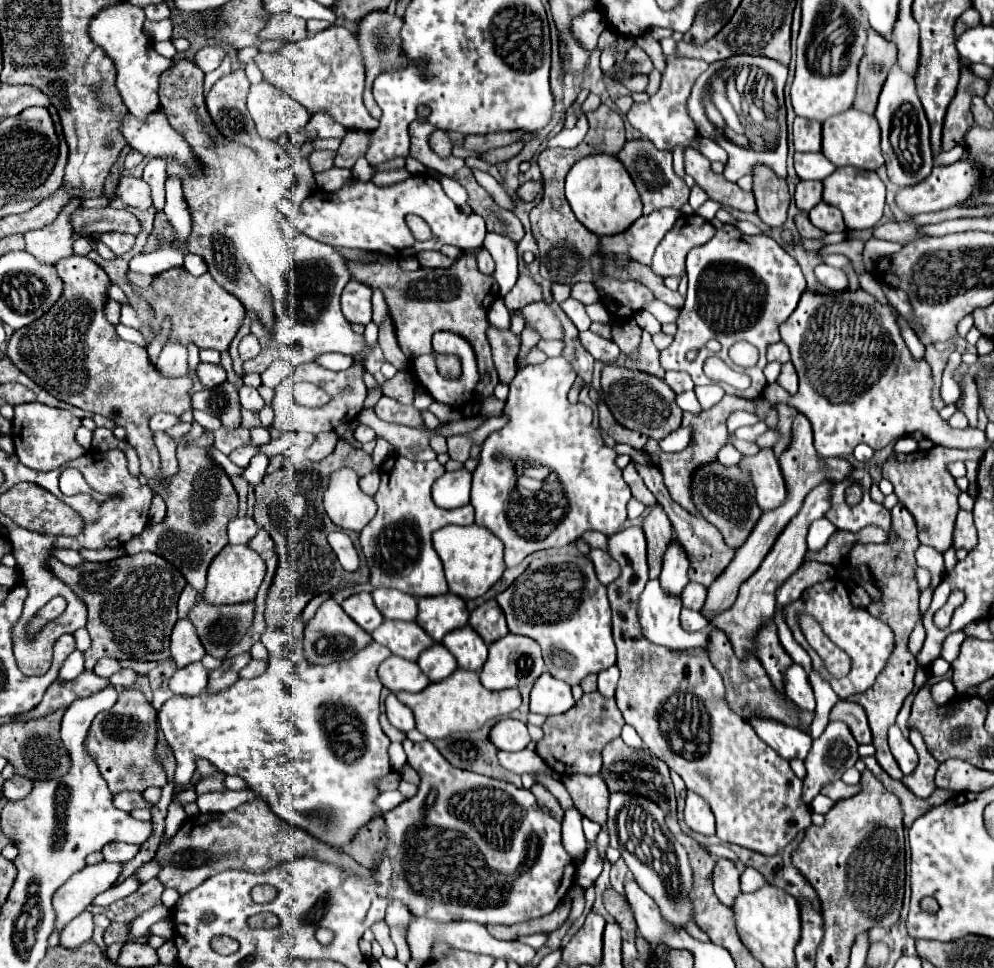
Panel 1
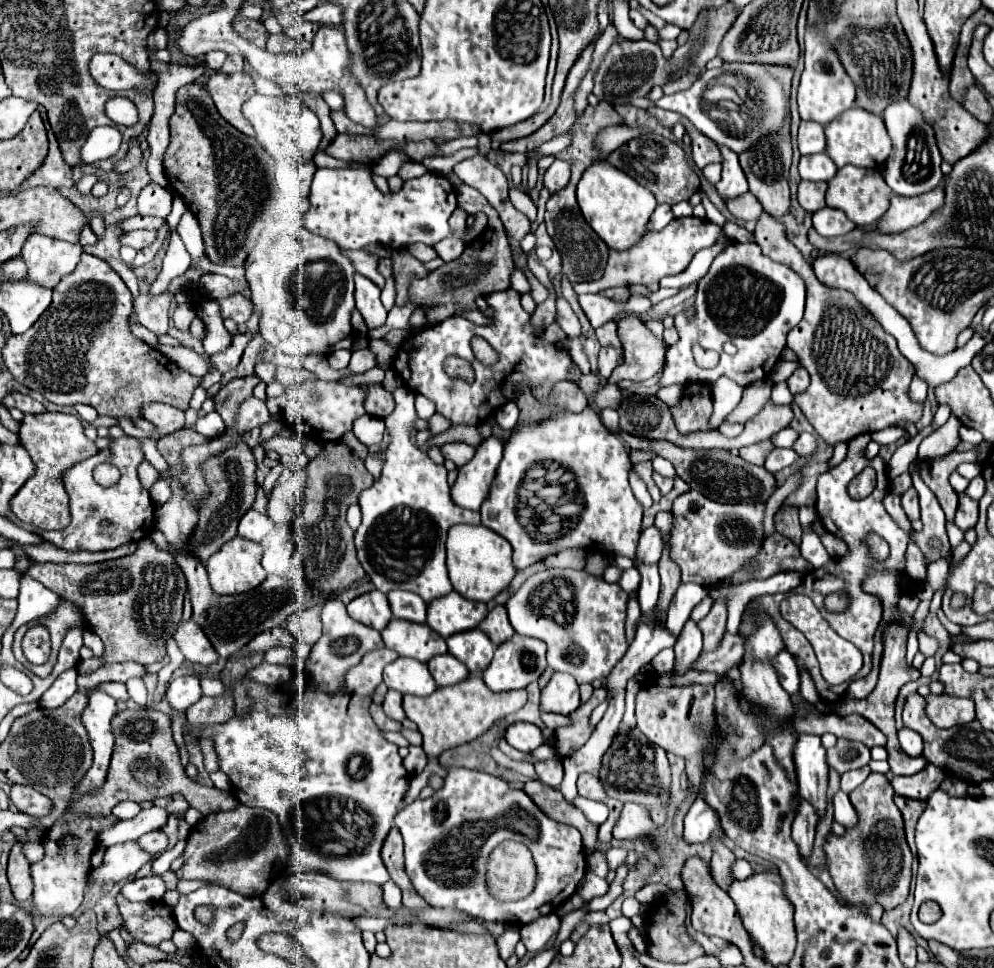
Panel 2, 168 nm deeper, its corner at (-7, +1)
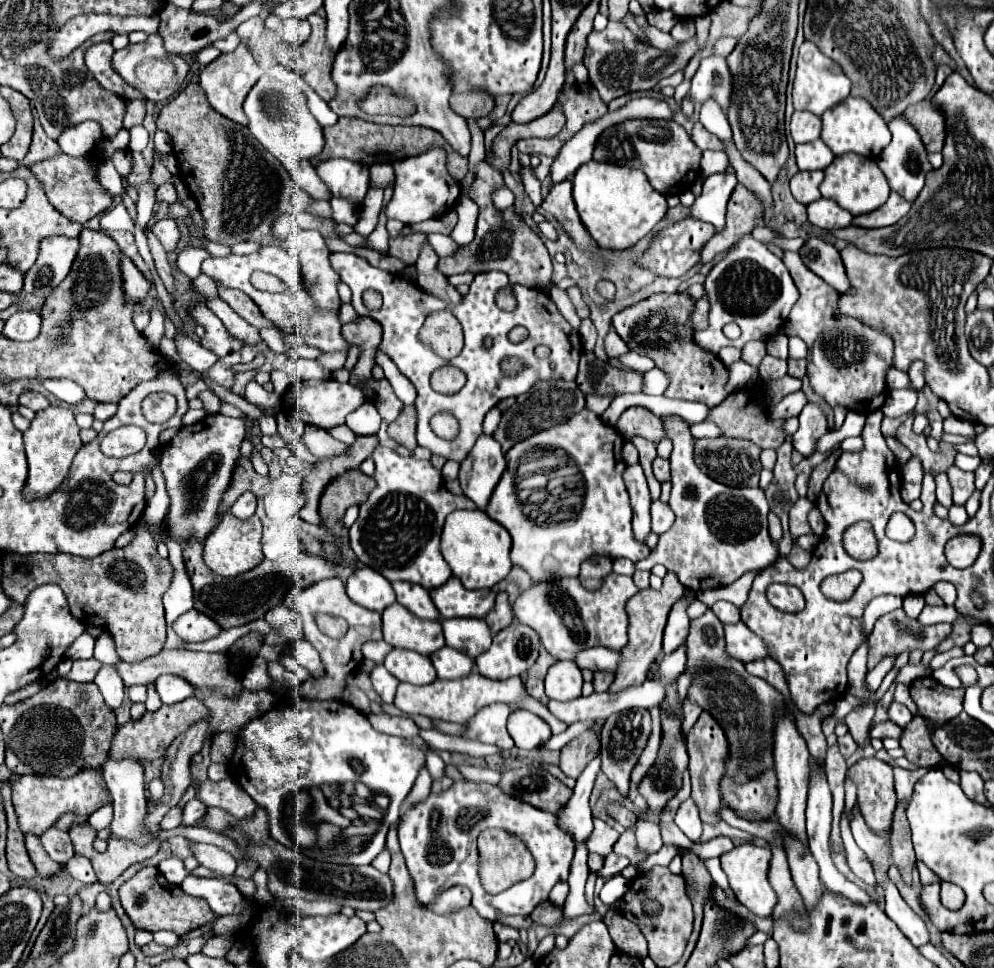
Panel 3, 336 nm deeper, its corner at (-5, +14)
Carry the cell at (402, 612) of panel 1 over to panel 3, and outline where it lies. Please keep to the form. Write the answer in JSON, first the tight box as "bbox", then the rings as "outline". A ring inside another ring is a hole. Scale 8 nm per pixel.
{"bbox":[393,581,441,619],"outline":[[[397,581],[393,583],[393,589],[397,593],[397,603],[401,603],[403,607],[407,607],[413,615],[417,615],[419,619],[441,619],[437,607],[433,605],[429,591],[423,589],[421,585],[413,585],[407,581]]]}

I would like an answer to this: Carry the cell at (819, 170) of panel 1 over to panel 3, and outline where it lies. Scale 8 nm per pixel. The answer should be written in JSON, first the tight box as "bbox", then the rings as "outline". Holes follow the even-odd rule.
{"bbox":[795,139,833,171],"outline":[[[817,139],[813,143],[803,143],[795,147],[795,157],[797,157],[797,165],[799,169],[805,171],[815,171],[815,169],[825,169],[833,159],[833,151],[827,149],[827,145]]]}

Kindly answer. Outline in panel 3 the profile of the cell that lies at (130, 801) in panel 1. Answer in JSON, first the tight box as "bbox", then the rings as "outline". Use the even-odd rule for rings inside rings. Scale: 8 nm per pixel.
{"bbox":[89,805,113,831],"outline":[[[107,805],[107,807],[101,807],[97,813],[93,813],[89,817],[89,825],[95,829],[95,831],[101,831],[101,829],[107,829],[113,821],[113,807]]]}

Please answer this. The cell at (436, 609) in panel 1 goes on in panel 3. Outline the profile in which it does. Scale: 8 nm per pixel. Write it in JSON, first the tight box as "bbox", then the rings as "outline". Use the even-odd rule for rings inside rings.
{"bbox":[431,577,495,619],"outline":[[[451,577],[445,585],[431,591],[431,599],[443,619],[449,617],[477,617],[483,619],[495,605],[495,593],[491,589],[469,591],[457,577]]]}

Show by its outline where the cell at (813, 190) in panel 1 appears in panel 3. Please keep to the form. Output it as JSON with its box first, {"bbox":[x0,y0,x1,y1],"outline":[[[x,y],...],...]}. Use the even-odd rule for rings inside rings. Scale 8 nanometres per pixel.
{"bbox":[791,171,823,205],"outline":[[[797,171],[791,179],[791,193],[799,203],[809,205],[821,199],[819,193],[821,181],[823,181],[823,171]]]}

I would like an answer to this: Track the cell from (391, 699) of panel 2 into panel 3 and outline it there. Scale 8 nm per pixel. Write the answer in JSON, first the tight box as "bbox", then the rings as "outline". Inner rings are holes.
{"bbox":[371,665,399,703],"outline":[[[375,665],[373,671],[371,671],[371,683],[373,683],[373,689],[377,691],[377,695],[383,699],[383,703],[391,703],[393,697],[395,697],[395,689],[399,685],[397,677],[393,677],[385,665]]]}

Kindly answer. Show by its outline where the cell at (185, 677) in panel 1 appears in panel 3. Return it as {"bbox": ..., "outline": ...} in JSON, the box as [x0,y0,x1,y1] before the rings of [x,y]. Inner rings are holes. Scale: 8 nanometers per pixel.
{"bbox":[155,675,193,705],"outline":[[[161,675],[155,681],[155,689],[157,689],[157,695],[163,705],[173,705],[173,703],[183,701],[185,697],[193,695],[193,689],[189,689],[189,685],[185,685],[185,681],[181,681],[181,677],[173,677],[173,675]]]}

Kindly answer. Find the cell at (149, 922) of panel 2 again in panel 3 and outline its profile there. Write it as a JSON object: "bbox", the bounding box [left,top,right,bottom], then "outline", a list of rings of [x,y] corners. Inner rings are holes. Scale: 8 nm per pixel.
{"bbox":[119,867,217,937],"outline":[[[145,867],[141,869],[133,879],[129,879],[121,889],[119,889],[119,897],[121,897],[121,905],[127,911],[127,915],[131,917],[135,929],[145,929],[145,931],[173,931],[179,937],[187,935],[189,931],[203,927],[211,921],[217,919],[217,915],[209,909],[207,901],[201,901],[197,897],[191,897],[187,893],[181,891],[179,885],[169,883],[157,867]]]}

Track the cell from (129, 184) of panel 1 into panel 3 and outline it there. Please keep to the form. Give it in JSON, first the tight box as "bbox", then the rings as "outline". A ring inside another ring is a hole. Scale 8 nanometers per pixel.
{"bbox":[157,183,177,203],"outline":[[[171,183],[167,185],[161,185],[157,189],[157,201],[165,201],[165,203],[175,203],[177,201],[177,193],[175,193],[175,187]]]}

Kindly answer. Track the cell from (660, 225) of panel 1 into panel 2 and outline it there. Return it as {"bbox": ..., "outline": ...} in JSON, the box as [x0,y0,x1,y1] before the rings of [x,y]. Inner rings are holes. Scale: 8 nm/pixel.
{"bbox":[647,204,673,232],"outline":[[[659,204],[651,216],[651,222],[647,224],[647,232],[659,232],[663,230],[671,220],[673,220],[673,212],[671,212],[671,206],[669,204]]]}

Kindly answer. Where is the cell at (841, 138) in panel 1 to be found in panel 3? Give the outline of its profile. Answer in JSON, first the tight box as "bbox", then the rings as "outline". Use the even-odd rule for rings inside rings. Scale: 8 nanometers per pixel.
{"bbox":[821,97,891,159],"outline":[[[847,97],[839,105],[835,105],[833,109],[827,109],[823,113],[823,133],[821,133],[821,139],[835,155],[857,153],[857,155],[875,159],[875,157],[879,157],[881,149],[885,149],[889,145],[891,133],[889,133],[887,123],[879,117],[879,113],[865,99]]]}

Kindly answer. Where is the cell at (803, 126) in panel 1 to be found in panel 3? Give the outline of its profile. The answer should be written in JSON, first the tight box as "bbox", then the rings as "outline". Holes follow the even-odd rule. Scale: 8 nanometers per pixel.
{"bbox":[791,111,821,143],"outline":[[[795,111],[791,117],[791,137],[795,143],[809,143],[821,135],[821,119],[809,111]]]}

